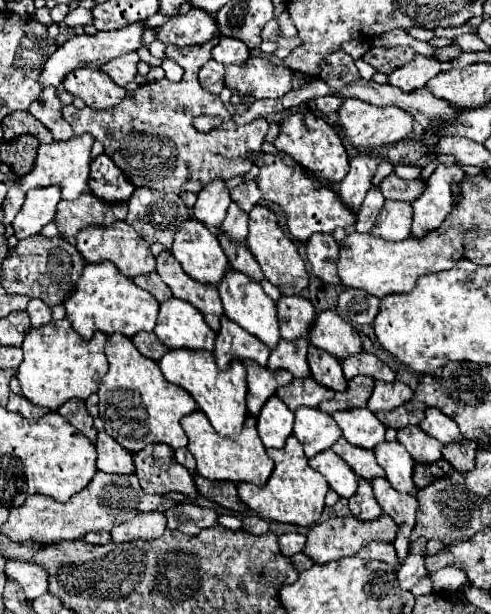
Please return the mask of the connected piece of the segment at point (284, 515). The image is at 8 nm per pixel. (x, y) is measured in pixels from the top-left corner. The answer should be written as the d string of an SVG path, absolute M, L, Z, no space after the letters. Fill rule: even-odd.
M288 437L284 449L268 449L270 459L274 461L274 471L264 487L252 485L252 483L240 483L238 495L242 503L246 503L250 509L254 509L262 519L292 523L292 525L314 525L318 523L322 509L324 509L324 497L328 491L326 479L310 469L308 459L304 455L302 443L298 439Z

